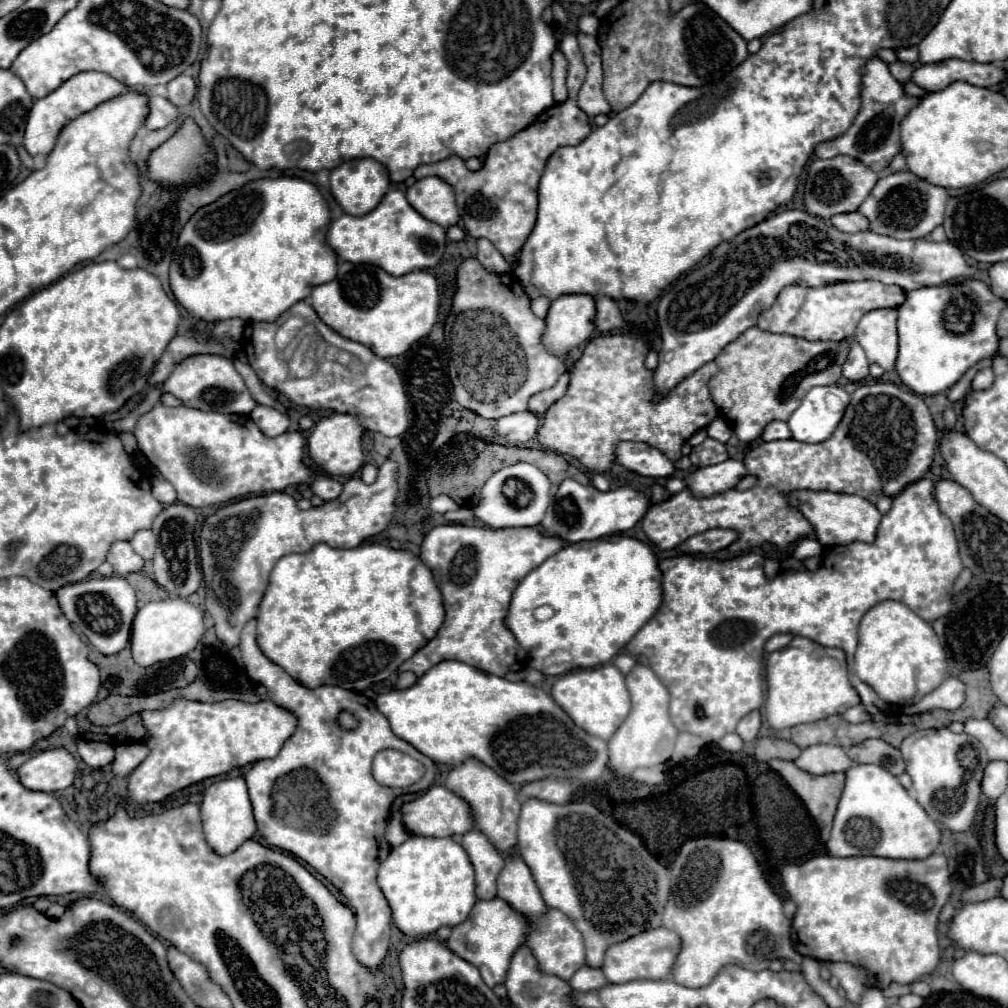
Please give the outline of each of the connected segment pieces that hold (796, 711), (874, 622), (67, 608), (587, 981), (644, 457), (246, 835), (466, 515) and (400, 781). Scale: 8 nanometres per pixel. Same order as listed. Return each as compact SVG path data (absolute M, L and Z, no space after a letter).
M803 644L805 648L795 648L787 646L783 650L777 650L767 656L767 704L765 704L765 716L767 722L773 728L791 728L795 724L805 724L805 722L815 722L823 720L833 714L843 714L847 708L857 706L859 694L851 686L849 676L847 676L847 656L839 648L827 648L821 644Z
M885 600L871 608L859 624L859 644L853 670L883 702L907 706L919 702L947 678L947 660L929 622L919 618L905 604Z
M89 578L67 584L55 592L59 606L71 624L77 624L89 642L105 656L121 652L129 644L131 624L137 614L135 590L119 590L117 578Z
M583 966L571 980L569 980L571 988L579 990L579 992L589 992L589 990L595 990L595 988L601 988L605 984L605 978L603 978L603 972L597 970L597 968L587 968Z
M619 442L615 446L615 460L617 464L633 470L641 476L651 478L667 478L675 472L675 466L663 452L651 448L645 442Z
M235 776L235 778L223 778L223 780L213 782L205 790L205 796L201 802L201 820L203 820L203 832L207 836L207 842L221 856L239 848L239 844L243 844L243 840L253 838L257 828L255 828L253 808L251 808L245 780L241 776Z
M460 507L459 510L457 510L455 513L452 513L452 515L451 513L447 512L444 517L447 522L452 521L458 523L465 523L474 518L471 509L469 509L468 507Z
M381 750L373 760L373 778L391 788L411 786L425 774L423 764L399 750Z

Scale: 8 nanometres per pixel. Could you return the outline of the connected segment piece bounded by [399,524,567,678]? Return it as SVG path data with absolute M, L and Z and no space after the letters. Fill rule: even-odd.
M463 524L435 526L421 544L421 560L433 570L439 590L443 594L445 622L439 628L437 636L427 646L423 646L407 662L401 664L399 672L411 670L419 678L431 666L439 664L441 660L459 660L459 662L465 662L473 668L479 668L479 670L495 674L495 676L505 676L511 670L521 670L525 666L525 652L521 650L521 646L515 640L515 636L511 634L511 630L505 626L513 590L531 570L541 566L549 556L559 552L563 546L567 546L565 540L547 536L539 528L493 530L493 528L477 528L477 526L463 526Z

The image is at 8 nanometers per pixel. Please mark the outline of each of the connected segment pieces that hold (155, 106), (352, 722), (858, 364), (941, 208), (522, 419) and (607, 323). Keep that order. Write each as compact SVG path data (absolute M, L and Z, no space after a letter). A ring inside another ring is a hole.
M149 94L151 102L149 102L149 116L145 120L147 128L165 128L167 124L171 124L173 120L179 118L179 108L173 106L167 98L157 96L157 94Z
M343 710L343 712L337 716L337 724L339 724L341 730L353 730L353 728L359 726L357 718L355 718L351 712L347 712L347 710Z
M851 342L851 352L849 352L849 358L847 358L845 366L843 366L843 376L847 380L851 380L851 382L859 382L867 374L869 374L867 356L865 356L863 348L857 342Z
M903 170L883 176L875 184L871 196L859 206L859 212L871 220L871 230L877 234L887 234L901 240L917 240L925 238L935 226L943 224L947 200L949 194L945 188L933 186L913 172Z
M525 410L525 412L515 412L505 418L499 418L495 430L503 438L503 442L523 446L531 438L535 438L539 426L541 426L541 414Z
M597 296L597 316L595 316L597 330L611 332L615 328L621 328L625 324L623 314L617 306L617 302L609 296Z

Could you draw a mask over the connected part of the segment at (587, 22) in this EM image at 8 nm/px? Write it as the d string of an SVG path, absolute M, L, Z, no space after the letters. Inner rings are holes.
M583 16L581 20L579 20L579 30L581 32L587 32L587 34L597 34L597 28L599 28L599 20L595 18L595 16Z

